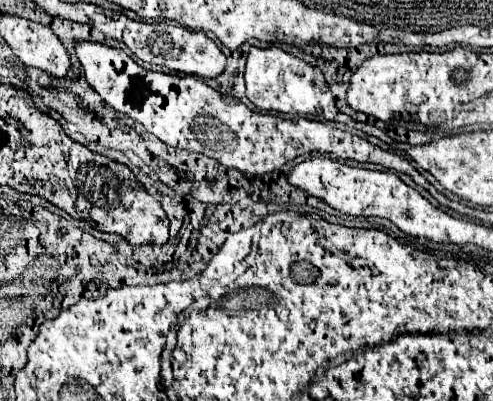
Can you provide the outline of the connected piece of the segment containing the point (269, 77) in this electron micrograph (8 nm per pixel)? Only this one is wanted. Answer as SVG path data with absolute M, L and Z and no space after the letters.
M251 46L246 61L246 95L260 111L278 111L278 113L292 113L292 115L318 115L326 121L354 125L354 119L340 113L334 105L330 87L324 75L308 65L306 61L296 59L294 55L282 51L281 48L272 47L261 49Z

